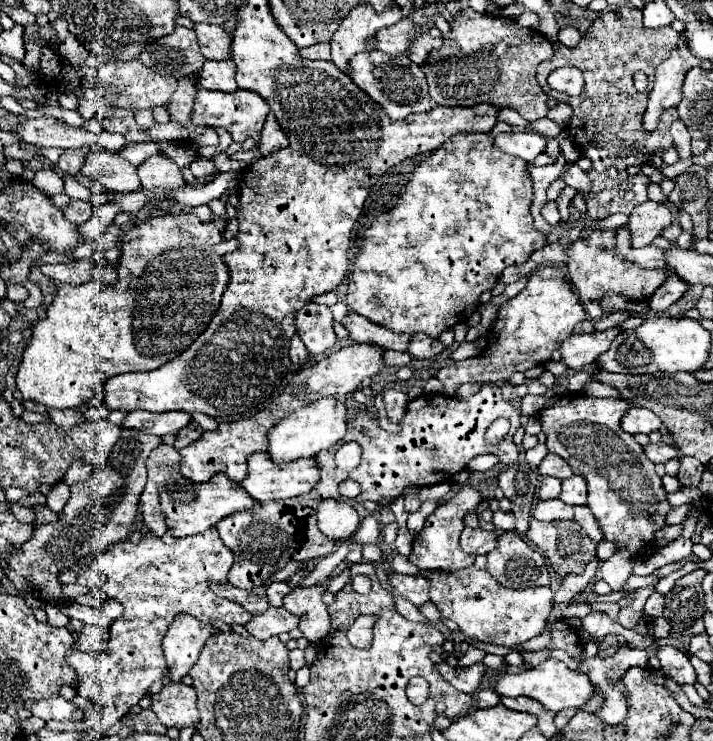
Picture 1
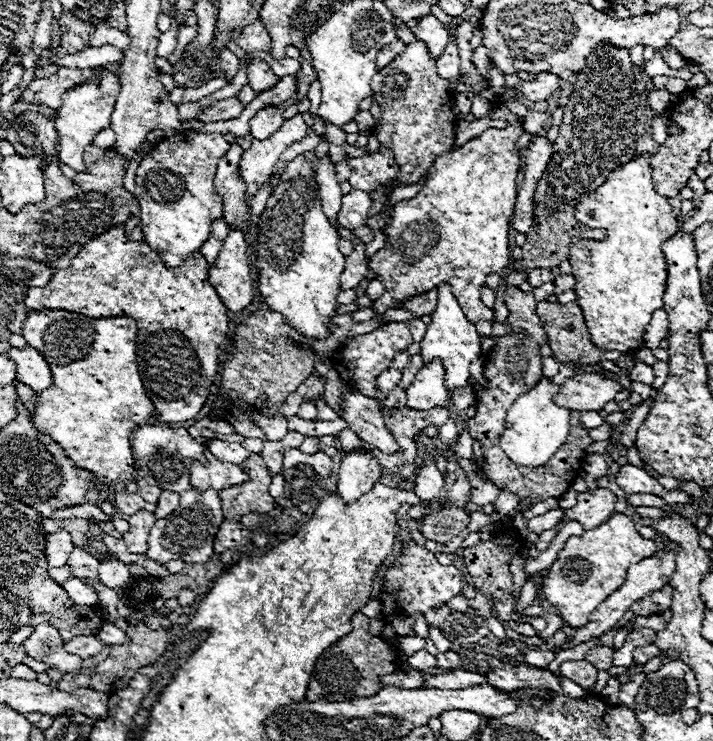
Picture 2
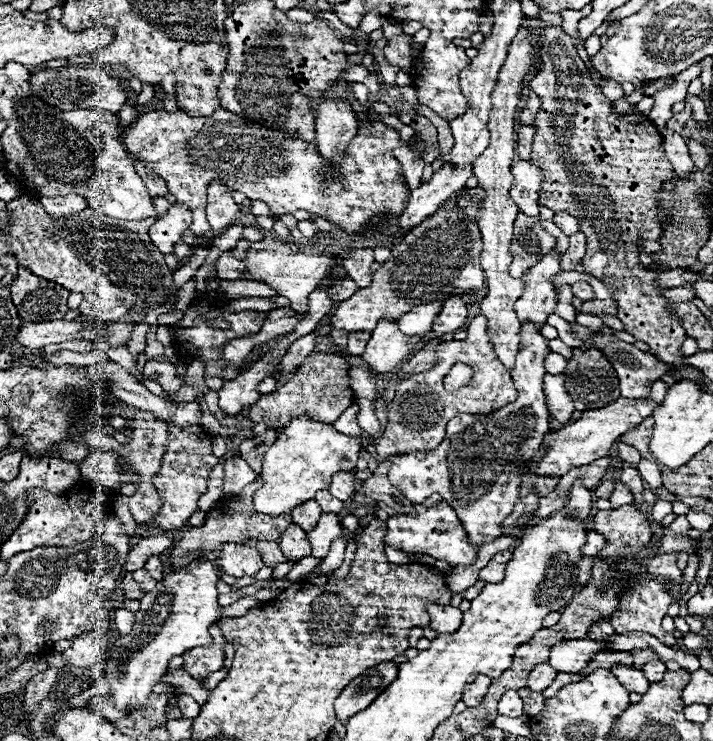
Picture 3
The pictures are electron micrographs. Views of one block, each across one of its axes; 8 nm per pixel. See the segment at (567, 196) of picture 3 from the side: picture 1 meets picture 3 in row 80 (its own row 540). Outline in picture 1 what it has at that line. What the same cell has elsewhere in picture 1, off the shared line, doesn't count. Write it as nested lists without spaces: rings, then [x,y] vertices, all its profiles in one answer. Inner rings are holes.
[[[532,518],[528,540],[544,552],[552,570],[562,578],[566,574],[582,574],[586,564],[596,558],[596,542],[588,538],[582,526],[576,520],[554,520],[554,522],[538,522]]]

